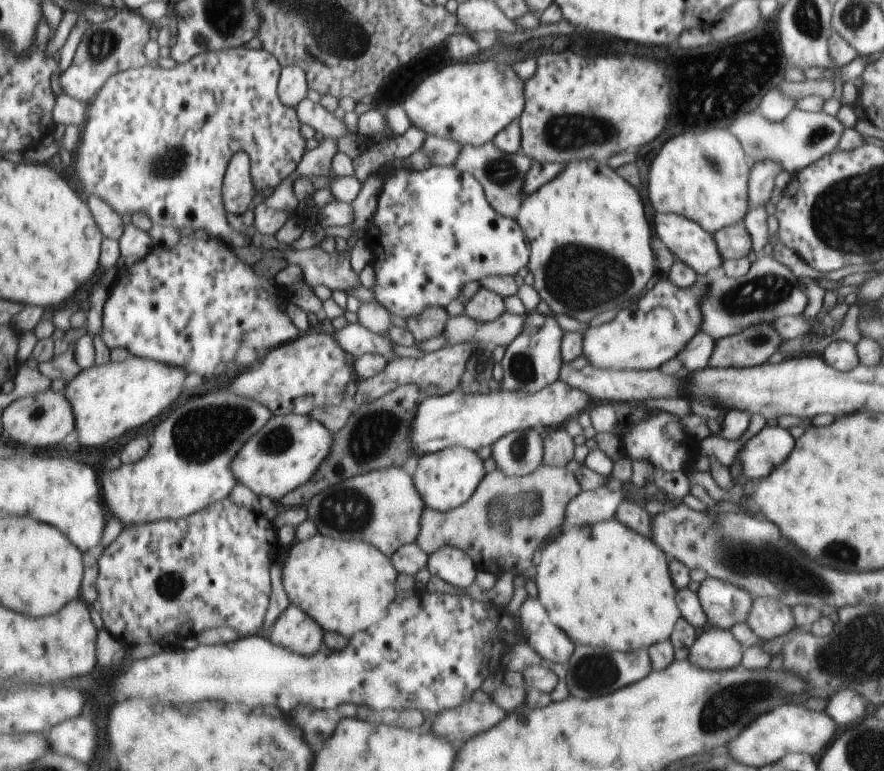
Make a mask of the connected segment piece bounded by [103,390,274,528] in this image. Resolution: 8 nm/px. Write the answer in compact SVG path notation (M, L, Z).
M215 390L213 394L197 396L181 404L179 410L174 410L156 426L147 456L133 464L121 463L119 470L107 472L103 476L103 490L105 490L103 504L109 517L113 514L123 522L125 528L131 528L137 524L151 524L157 520L187 518L207 506L225 500L231 494L231 490L239 484L239 478L231 468L235 456L241 452L243 444L251 440L273 418L273 415L267 406L225 390L223 392Z

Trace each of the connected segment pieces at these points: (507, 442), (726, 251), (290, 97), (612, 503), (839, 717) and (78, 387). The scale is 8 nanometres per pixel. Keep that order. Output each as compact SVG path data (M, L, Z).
M522 430L506 434L491 445L495 470L507 474L507 478L525 476L541 465L543 459L543 431Z
M736 222L733 226L726 226L713 234L722 260L737 260L746 257L751 250L751 238L743 226L743 222Z
M299 65L284 67L279 80L278 93L286 106L297 107L309 94L308 76Z
M599 487L595 490L580 491L565 506L565 516L563 516L563 526L578 527L589 526L611 520L620 502L627 498L625 490L609 490L609 488Z
M839 689L831 694L823 712L833 720L839 722L839 726L853 724L865 714L865 698L853 690Z
M133 354L121 362L108 361L82 370L67 382L64 394L75 410L78 440L85 446L105 446L127 432L159 418L183 392L187 374L179 366L141 358Z

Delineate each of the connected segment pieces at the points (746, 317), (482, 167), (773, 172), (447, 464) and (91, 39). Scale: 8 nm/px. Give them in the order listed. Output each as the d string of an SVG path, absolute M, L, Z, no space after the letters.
M767 252L757 256L755 262L739 277L729 277L718 267L710 270L705 278L707 298L701 302L703 322L699 326L699 334L707 334L715 340L739 334L747 326L759 322L772 322L781 316L797 316L807 306L807 296L800 290L801 281Z
M492 141L486 142L481 146L461 146L459 156L453 160L453 166L465 174L472 174L475 180L479 182L485 195L487 204L494 211L498 211L501 216L507 218L515 218L518 214L519 206L522 206L523 192L523 176L527 173L530 162L524 156L519 154L507 154L493 146Z
M763 160L763 162L754 162L751 168L750 176L750 198L751 208L765 206L768 202L771 190L773 190L773 179L781 172L779 162Z
M460 446L447 447L435 453L419 454L416 457L416 468L411 475L415 490L418 490L424 508L437 512L447 512L462 505L478 488L485 474L483 461L479 460L477 452Z
M121 8L113 18L91 23L76 48L71 65L60 75L59 84L71 98L92 102L106 82L116 74L148 65L145 46L151 38L151 26L145 18L131 9Z

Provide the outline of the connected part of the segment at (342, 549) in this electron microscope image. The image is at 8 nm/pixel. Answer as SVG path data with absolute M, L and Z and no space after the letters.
M321 533L312 536L309 540L296 541L283 564L283 586L289 595L291 605L306 610L307 614L323 627L323 630L341 632L347 638L357 630L365 630L367 626L377 624L385 616L387 606L395 596L395 578L397 571L391 566L390 559L371 546L371 543L331 538Z

